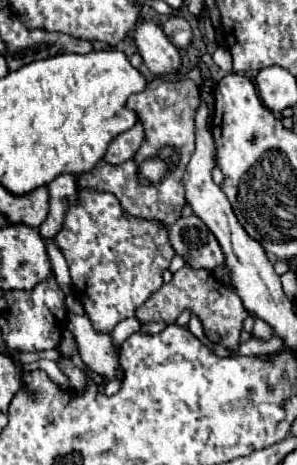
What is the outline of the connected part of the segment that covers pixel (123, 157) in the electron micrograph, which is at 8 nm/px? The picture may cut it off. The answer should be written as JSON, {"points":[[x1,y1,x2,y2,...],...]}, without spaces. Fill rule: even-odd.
{"points":[[136,122,134,128,130,128,128,132,122,132,120,136,116,136,110,142,104,160,108,164,122,164,122,162,130,160,136,154,136,150,140,148,142,140,144,140,144,126,142,126,142,122]]}

